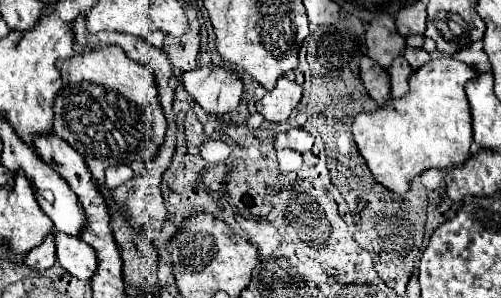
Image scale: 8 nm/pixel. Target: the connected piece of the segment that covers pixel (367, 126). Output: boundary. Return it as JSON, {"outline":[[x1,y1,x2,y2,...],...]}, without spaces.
{"outline":[[453,57,431,59,411,73,407,95,373,113,354,117,354,141,377,183,403,195,403,191,409,191,411,179,423,171,455,167,469,157,473,133,465,83,473,77,473,67]]}

